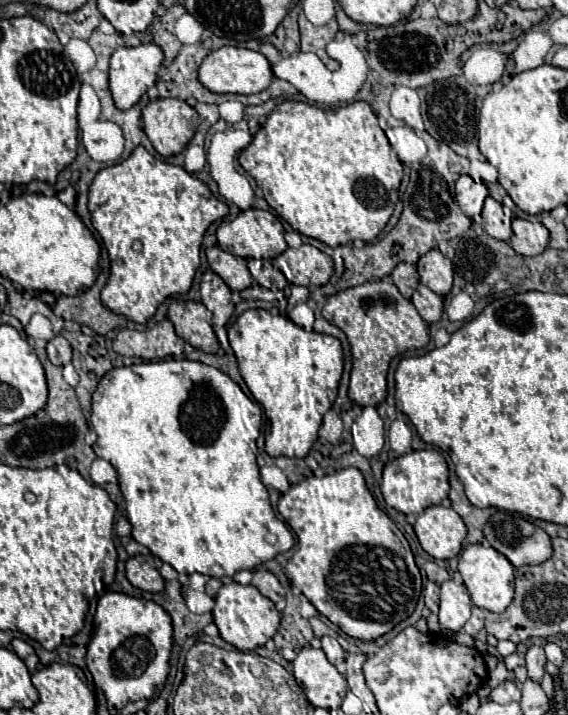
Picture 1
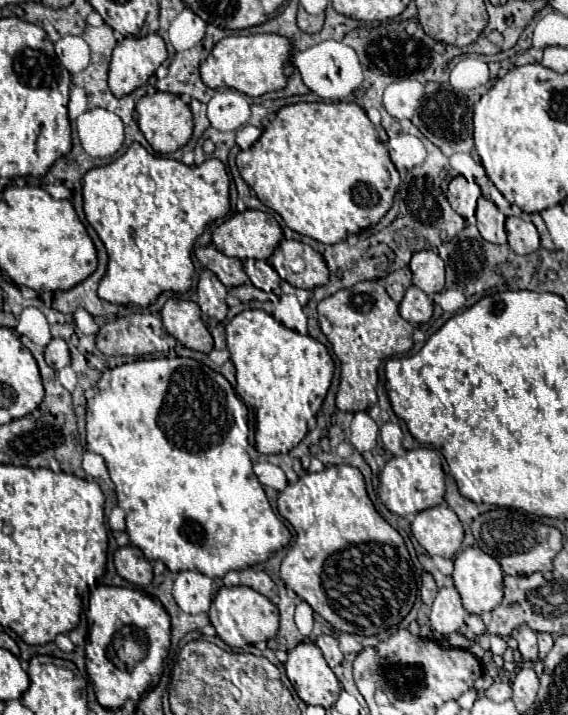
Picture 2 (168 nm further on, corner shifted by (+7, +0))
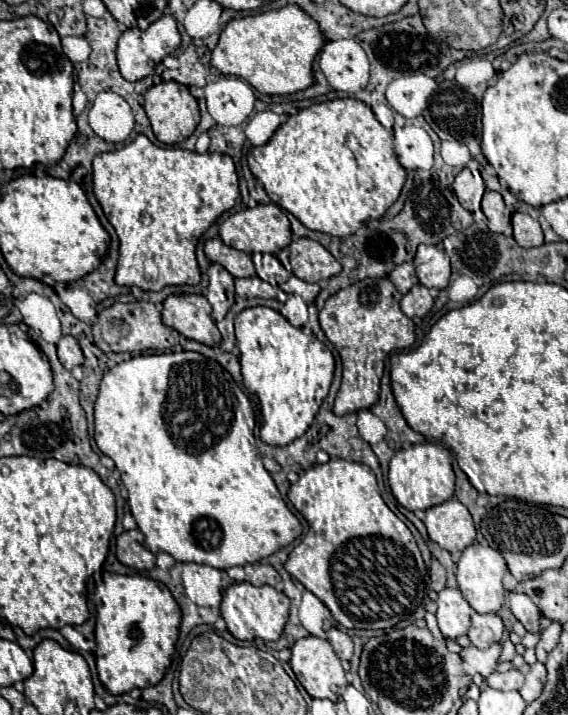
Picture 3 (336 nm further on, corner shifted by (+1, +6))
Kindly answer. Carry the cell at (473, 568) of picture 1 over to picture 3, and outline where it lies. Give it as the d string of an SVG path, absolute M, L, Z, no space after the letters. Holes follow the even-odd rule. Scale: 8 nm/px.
M472 543L462 551L462 557L458 561L458 589L462 591L464 599L472 605L476 613L496 613L506 599L506 589L504 589L504 575L508 573L504 557L494 551L492 547L484 547L480 543Z

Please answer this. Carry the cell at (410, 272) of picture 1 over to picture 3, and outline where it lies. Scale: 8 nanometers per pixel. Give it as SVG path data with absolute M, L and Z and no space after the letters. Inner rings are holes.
M402 263L398 265L390 275L388 279L394 283L394 287L400 291L400 293L408 293L416 283L418 283L418 277L414 273L414 265L412 263Z

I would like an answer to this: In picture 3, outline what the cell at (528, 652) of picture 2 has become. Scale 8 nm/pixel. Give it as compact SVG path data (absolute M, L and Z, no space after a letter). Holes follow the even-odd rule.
M508 593L508 601L510 601L510 609L514 617L526 627L526 631L538 633L540 631L540 611L532 603L532 599L522 593Z

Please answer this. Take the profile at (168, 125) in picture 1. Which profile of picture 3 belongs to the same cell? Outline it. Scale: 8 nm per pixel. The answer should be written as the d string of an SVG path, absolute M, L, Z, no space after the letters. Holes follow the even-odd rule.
M162 81L154 87L150 87L144 93L144 111L150 119L150 125L152 125L152 131L154 131L156 139L160 143L166 143L166 145L182 143L184 139L188 139L194 133L196 125L200 123L198 101L190 95L186 85L180 85L176 81Z

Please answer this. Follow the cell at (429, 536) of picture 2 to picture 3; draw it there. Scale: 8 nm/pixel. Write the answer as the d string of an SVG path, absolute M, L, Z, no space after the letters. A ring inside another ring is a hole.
M456 497L426 509L424 525L428 537L450 553L464 551L476 539L472 517Z

